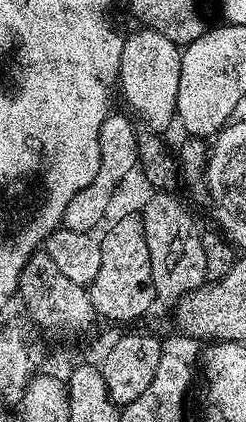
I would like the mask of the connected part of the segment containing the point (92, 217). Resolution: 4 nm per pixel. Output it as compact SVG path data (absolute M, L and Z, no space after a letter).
M111 113L106 117L100 127L100 147L100 171L96 173L96 179L78 191L72 197L72 202L68 203L68 208L62 216L65 229L84 233L96 230L105 217L120 183L139 166L138 131L124 115Z

